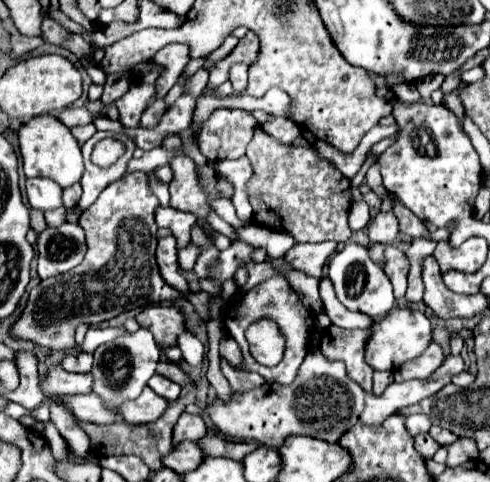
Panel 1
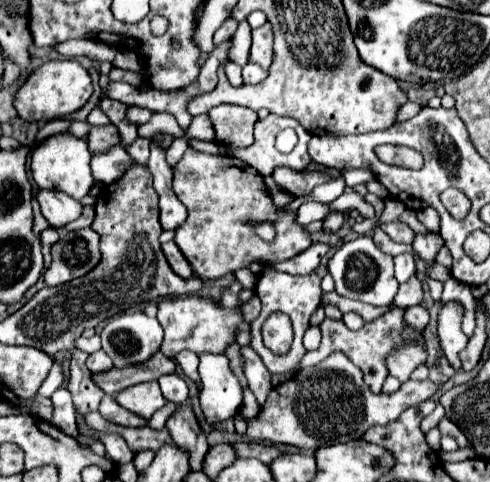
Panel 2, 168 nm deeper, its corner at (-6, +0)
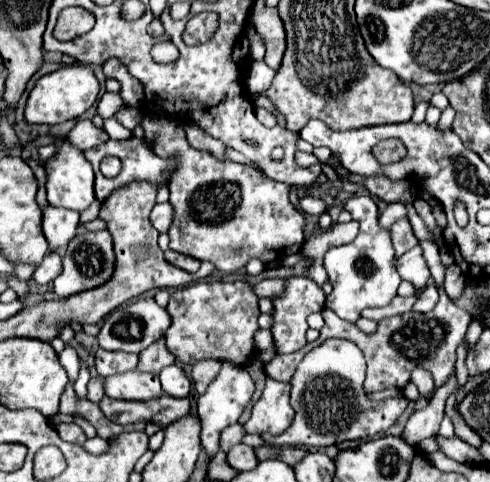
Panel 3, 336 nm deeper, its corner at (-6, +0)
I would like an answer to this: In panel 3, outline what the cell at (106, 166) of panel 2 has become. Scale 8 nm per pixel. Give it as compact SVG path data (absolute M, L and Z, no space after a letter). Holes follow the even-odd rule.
M80 120L72 130L70 134L66 136L66 140L80 148L80 150L86 150L86 148L92 148L92 146L98 146L102 142L108 140L108 134L104 130L98 130L90 120Z

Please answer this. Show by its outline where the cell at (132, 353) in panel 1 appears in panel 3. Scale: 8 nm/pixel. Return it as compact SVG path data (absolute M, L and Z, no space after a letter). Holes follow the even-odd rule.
M138 298L122 308L116 308L104 318L98 342L104 350L124 350L124 352L142 352L146 346L164 336L170 326L170 314L166 308L158 306L154 298Z

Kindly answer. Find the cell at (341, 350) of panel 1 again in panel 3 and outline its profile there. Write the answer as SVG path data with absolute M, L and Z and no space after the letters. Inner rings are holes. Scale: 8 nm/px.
M440 290L440 302L434 310L430 310L428 314L420 314L420 312L406 312L400 316L392 316L392 318L384 318L378 322L378 330L376 334L364 334L360 332L352 322L344 322L342 318L338 318L332 310L324 308L322 316L324 316L324 328L320 330L318 340L308 342L300 352L292 352L288 356L284 354L276 354L276 358L272 362L268 362L264 366L264 372L280 382L290 382L290 378L294 376L300 360L318 344L322 344L328 338L346 338L352 340L364 354L366 364L368 364L368 374L366 374L366 382L364 388L366 392L378 392L384 388L404 388L410 382L410 374L414 368L424 368L432 372L434 378L434 386L440 388L442 384L446 384L446 380L452 376L454 372L454 364L456 364L456 348L462 344L464 334L468 330L468 324L472 322L472 316L458 308L444 290Z

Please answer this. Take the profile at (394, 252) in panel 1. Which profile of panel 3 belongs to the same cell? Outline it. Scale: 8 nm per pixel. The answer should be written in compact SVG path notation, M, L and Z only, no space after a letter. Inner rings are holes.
M414 246L406 254L402 254L398 258L396 266L398 266L400 278L414 284L416 290L426 288L426 284L430 282L430 270L428 270L428 264L424 260L424 254L422 254L420 246Z

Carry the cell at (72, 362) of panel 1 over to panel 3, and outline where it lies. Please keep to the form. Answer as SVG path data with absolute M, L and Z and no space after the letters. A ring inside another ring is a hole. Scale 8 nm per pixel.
M102 348L96 352L96 370L100 376L112 376L112 374L134 370L136 364L138 364L138 354L108 352Z

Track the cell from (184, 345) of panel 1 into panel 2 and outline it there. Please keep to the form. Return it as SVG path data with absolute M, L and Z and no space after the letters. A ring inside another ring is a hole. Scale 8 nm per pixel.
M202 352L200 356L200 404L204 416L216 424L220 420L232 418L242 406L242 386L238 378L230 372L228 358L222 354Z

